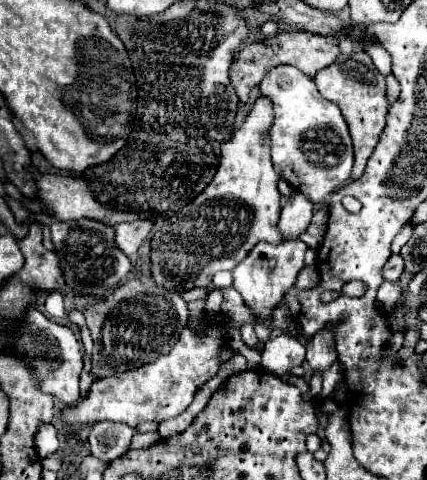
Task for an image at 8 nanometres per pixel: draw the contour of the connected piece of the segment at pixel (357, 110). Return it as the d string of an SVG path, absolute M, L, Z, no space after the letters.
M353 51L347 59L343 57L343 69L339 67L339 63L331 63L329 67L321 69L313 81L315 81L321 97L333 101L341 109L341 113L349 125L349 133L351 133L353 149L355 149L355 163L353 163L351 179L359 179L363 175L367 159L371 157L371 153L379 141L379 135L385 127L385 115L389 109L387 99L385 99L385 77L381 77L381 73L377 73L377 67L373 65L373 61L369 57L365 57L365 53Z

